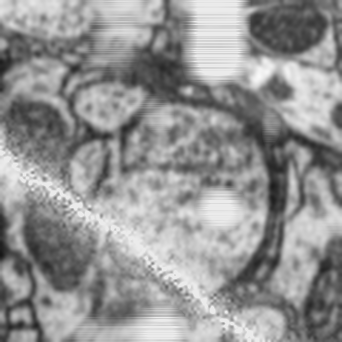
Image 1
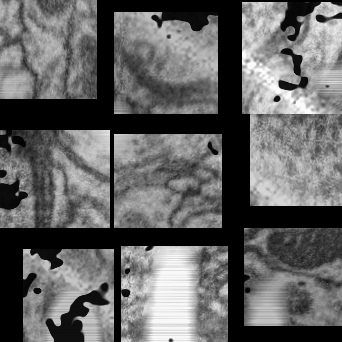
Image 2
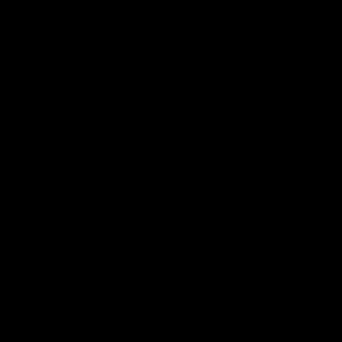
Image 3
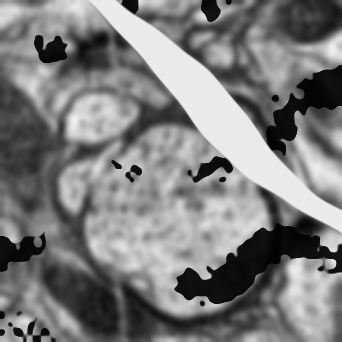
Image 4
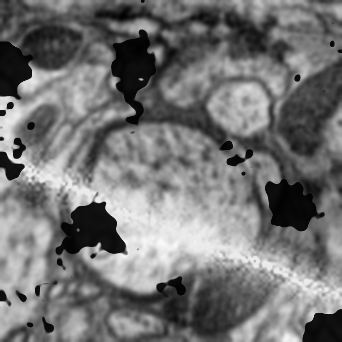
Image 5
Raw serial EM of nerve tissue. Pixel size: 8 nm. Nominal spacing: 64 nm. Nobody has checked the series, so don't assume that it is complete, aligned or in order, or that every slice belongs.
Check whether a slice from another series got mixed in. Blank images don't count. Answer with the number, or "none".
none

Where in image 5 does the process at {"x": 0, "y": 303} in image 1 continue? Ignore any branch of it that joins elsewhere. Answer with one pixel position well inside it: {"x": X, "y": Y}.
{"x": 333, "y": 218}

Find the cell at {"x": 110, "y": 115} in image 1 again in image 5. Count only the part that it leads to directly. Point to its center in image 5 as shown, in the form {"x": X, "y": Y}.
{"x": 243, "y": 109}

